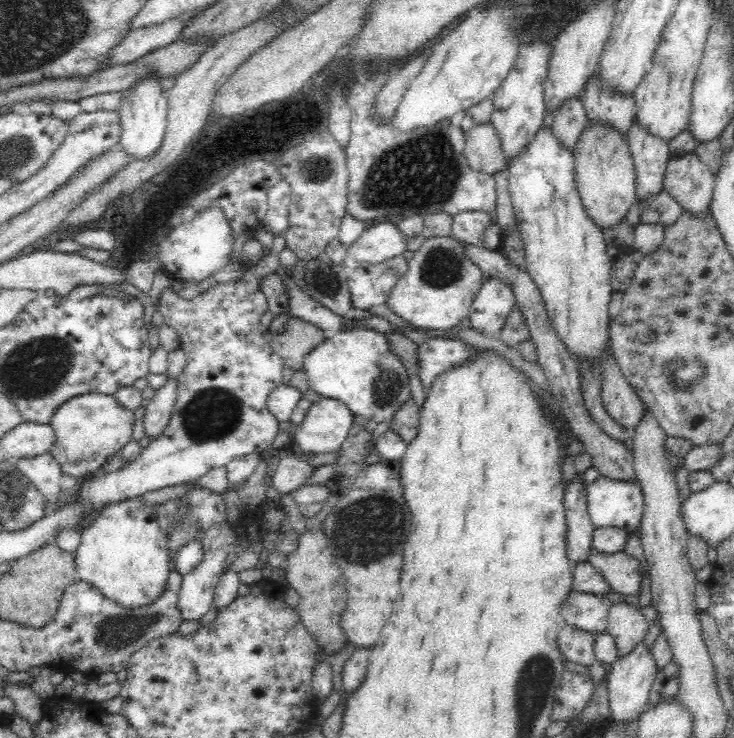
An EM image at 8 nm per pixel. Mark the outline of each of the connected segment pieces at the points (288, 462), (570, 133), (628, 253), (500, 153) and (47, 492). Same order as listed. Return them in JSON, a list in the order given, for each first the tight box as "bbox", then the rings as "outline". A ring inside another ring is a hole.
[{"bbox":[272,450,314,493],"outline":[[[295,450],[294,454],[279,460],[277,466],[272,476],[272,487],[282,493],[289,493],[304,486],[305,481],[314,471],[314,468],[306,462],[305,454]]]},{"bbox":[552,97,588,150],"outline":[[[570,97],[557,108],[553,116],[552,129],[569,150],[574,150],[574,144],[588,121],[582,102]]]},{"bbox":[603,217,644,293],"outline":[[[622,217],[616,224],[603,228],[605,251],[610,259],[610,285],[614,293],[625,293],[632,283],[639,262],[644,253],[635,245],[635,228],[628,217]]]},{"bbox":[464,121,507,175],"outline":[[[490,121],[474,123],[465,134],[464,155],[470,166],[491,175],[507,164],[500,136]]]},{"bbox":[15,452,62,504],"outline":[[[49,452],[21,458],[16,462],[15,468],[19,473],[24,474],[35,488],[40,490],[48,503],[55,504],[58,501],[62,470]]]}]

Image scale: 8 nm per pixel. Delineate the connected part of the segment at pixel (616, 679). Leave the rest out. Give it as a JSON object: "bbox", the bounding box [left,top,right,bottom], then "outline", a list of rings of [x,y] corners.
{"bbox":[606,639,658,721],"outline":[[[644,639],[636,642],[626,655],[619,655],[612,663],[610,673],[606,674],[612,719],[616,719],[616,721],[637,720],[648,704],[650,689],[656,680],[658,671],[651,648],[644,642]]]}

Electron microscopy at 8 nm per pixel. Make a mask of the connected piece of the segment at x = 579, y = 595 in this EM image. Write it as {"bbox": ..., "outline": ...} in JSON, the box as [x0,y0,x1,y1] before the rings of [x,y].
{"bbox":[563,589,610,635],"outline":[[[572,589],[563,605],[566,624],[593,635],[607,630],[610,603],[602,595]]]}

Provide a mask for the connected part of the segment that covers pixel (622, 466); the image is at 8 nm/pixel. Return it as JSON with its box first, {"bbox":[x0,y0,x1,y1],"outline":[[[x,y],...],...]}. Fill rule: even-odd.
{"bbox":[461,242,636,483],"outline":[[[462,242],[461,248],[465,250],[465,255],[475,264],[484,274],[490,277],[500,277],[512,286],[513,294],[516,295],[518,305],[522,307],[528,329],[530,329],[530,337],[538,349],[538,362],[544,369],[550,384],[548,391],[559,400],[561,411],[568,417],[569,424],[574,432],[574,438],[578,438],[583,442],[584,451],[592,457],[592,465],[596,465],[598,471],[606,478],[612,481],[634,483],[636,479],[635,469],[633,468],[633,454],[628,450],[626,444],[618,441],[610,435],[606,434],[591,417],[586,410],[579,391],[579,374],[577,369],[576,355],[568,351],[568,347],[564,345],[560,335],[556,333],[556,329],[552,326],[552,319],[548,315],[546,303],[542,299],[540,290],[532,280],[527,270],[520,270],[508,262],[501,252],[488,250],[484,247],[476,246],[472,243]]]}

